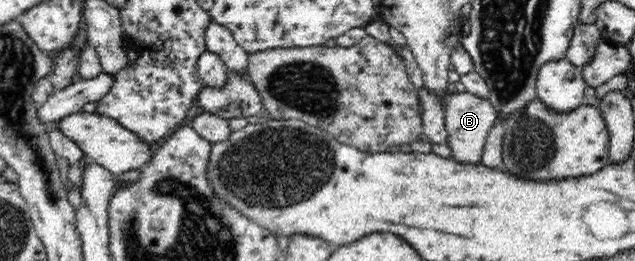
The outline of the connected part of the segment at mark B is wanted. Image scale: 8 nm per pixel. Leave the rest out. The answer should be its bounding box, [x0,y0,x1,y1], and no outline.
[445,92,496,164]

